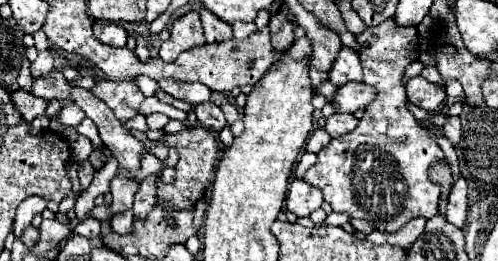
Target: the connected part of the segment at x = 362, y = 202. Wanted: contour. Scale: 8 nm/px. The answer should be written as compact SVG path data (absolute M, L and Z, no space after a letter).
M387 18L385 22L377 26L365 28L365 32L355 36L359 44L359 60L365 74L365 84L371 84L377 88L375 102L365 108L365 116L359 120L357 128L345 136L333 138L317 156L317 164L311 166L303 180L323 192L323 200L333 206L335 212L347 212L351 218L363 218L373 224L375 230L381 232L397 232L401 226L405 226L411 218L423 216L431 218L437 214L437 202L441 194L441 186L429 180L429 168L433 160L443 160L443 150L439 148L435 136L423 128L415 116L405 108L407 96L403 86L403 74L405 68L417 60L417 28L415 26L397 26L393 18Z

